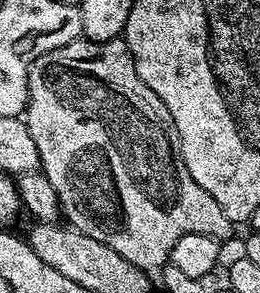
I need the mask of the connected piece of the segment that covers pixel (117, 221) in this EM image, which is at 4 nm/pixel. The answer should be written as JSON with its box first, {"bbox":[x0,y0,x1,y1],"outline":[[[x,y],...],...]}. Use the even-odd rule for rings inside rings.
{"bbox":[24,38,235,270],"outline":[[[79,38],[60,46],[56,50],[48,50],[48,54],[40,54],[36,62],[32,62],[30,73],[28,74],[28,98],[24,119],[28,126],[28,134],[32,134],[32,142],[36,142],[36,150],[40,154],[42,163],[41,172],[46,175],[52,190],[56,190],[56,198],[61,215],[69,227],[78,232],[83,232],[88,238],[96,238],[96,242],[104,242],[104,246],[112,246],[120,258],[128,258],[132,266],[145,268],[147,270],[161,269],[162,265],[167,263],[170,258],[172,246],[184,238],[184,234],[208,234],[220,242],[226,242],[226,239],[233,234],[235,225],[220,210],[220,202],[208,194],[208,190],[200,190],[188,174],[188,166],[184,166],[184,158],[180,150],[180,138],[176,130],[176,122],[172,122],[172,114],[168,114],[168,106],[144,86],[144,78],[136,74],[136,66],[132,54],[128,50],[125,39],[109,40],[108,42],[92,42],[85,38]]]}

